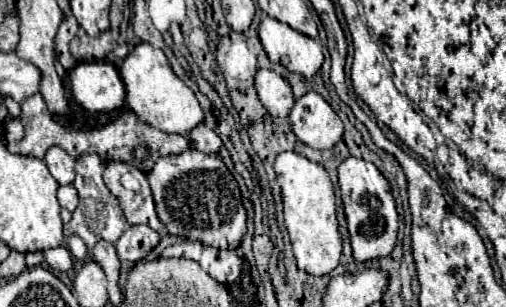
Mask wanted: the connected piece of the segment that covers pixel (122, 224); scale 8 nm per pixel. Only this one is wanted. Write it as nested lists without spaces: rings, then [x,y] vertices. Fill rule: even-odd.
[[[86,154],[86,156],[80,156],[76,160],[76,180],[74,180],[74,186],[80,194],[80,204],[78,208],[72,212],[72,218],[64,224],[63,233],[66,238],[70,238],[72,234],[78,234],[88,250],[94,248],[94,244],[98,240],[106,240],[106,242],[116,242],[124,228],[126,228],[126,218],[124,218],[124,212],[118,204],[118,200],[110,194],[110,190],[106,188],[104,180],[102,180],[102,174],[104,174],[104,168],[102,168],[102,162],[96,154]]]

